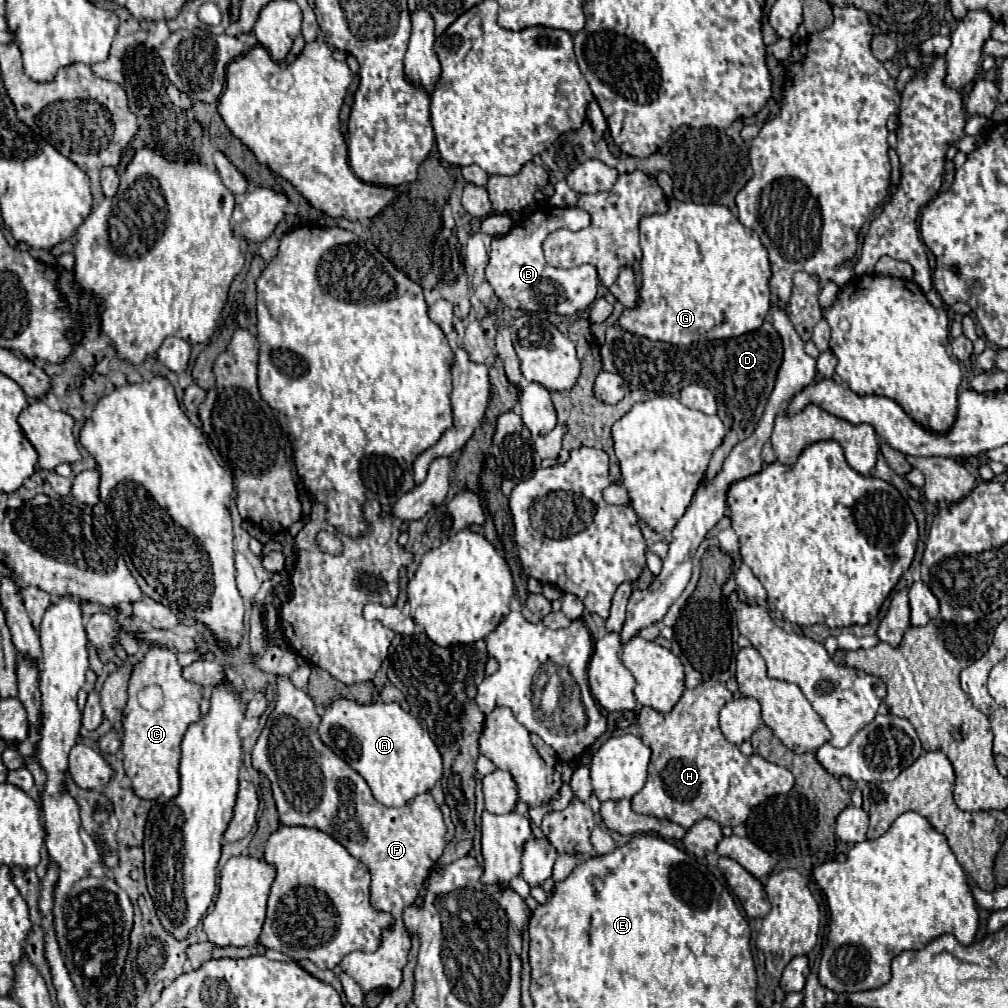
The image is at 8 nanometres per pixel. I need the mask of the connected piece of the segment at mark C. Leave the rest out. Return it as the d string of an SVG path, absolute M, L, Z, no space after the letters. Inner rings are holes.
M151 647L141 663L135 665L129 691L127 691L127 705L125 705L125 735L123 735L123 767L127 777L133 781L133 791L141 799L173 799L179 793L179 757L181 757L181 739L185 735L185 729L191 721L197 721L201 717L199 711L199 685L189 683L181 677L181 665L177 663L175 651L167 647ZM157 687L163 693L163 705L155 711L147 711L141 703L141 695L147 689Z

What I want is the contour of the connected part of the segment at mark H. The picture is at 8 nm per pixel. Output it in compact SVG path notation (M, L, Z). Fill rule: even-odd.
M705 681L697 685L695 689L685 689L679 703L669 713L659 713L651 707L641 709L637 723L641 729L643 743L647 743L651 749L651 763L649 763L649 777L643 791L639 791L639 795L631 799L633 811L643 815L653 815L659 819L669 819L685 829L689 829L699 819L713 819L721 827L725 825L735 827L745 823L751 809L759 805L761 801L765 801L767 797L789 793L789 789L793 787L791 771L787 771L785 767L773 765L759 755L745 757L739 751L739 747L723 739L723 733L719 729L719 711L731 699L733 699L733 693L723 683Z

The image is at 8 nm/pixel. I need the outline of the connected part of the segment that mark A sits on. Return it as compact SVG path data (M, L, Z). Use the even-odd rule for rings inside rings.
M337 699L325 709L319 737L367 781L373 797L383 805L403 807L413 797L431 791L443 775L441 755L433 739L397 703L359 705L349 699Z

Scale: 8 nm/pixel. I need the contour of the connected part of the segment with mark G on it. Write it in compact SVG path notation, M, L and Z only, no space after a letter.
M671 201L665 215L649 215L641 221L641 249L643 249L643 285L641 303L635 309L625 309L619 323L625 331L647 337L651 341L665 341L673 345L689 345L701 339L729 339L763 325L769 313L769 259L759 235L745 227L723 205L699 205Z

